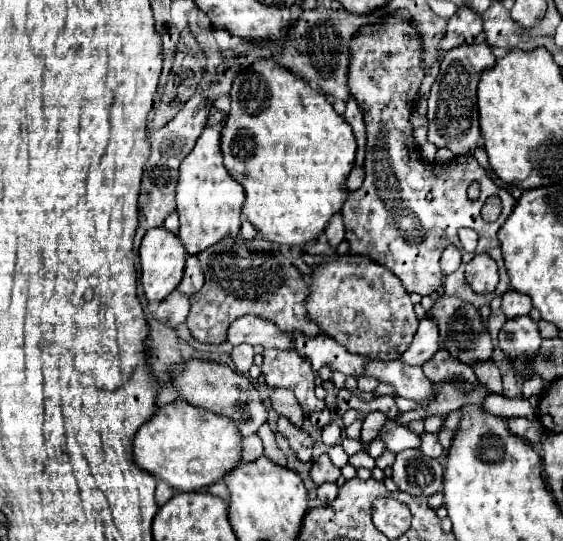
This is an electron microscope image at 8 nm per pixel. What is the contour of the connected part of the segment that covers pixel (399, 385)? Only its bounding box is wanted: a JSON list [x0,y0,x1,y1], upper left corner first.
[364,359,436,401]

